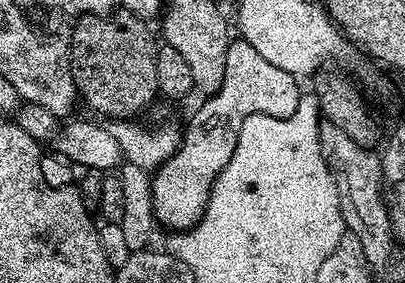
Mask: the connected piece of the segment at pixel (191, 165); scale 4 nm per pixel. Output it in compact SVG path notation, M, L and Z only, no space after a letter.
M240 37L231 38L228 45L228 58L224 65L224 85L216 95L203 98L202 104L194 111L194 116L187 121L182 131L182 142L177 144L175 150L166 157L166 160L153 172L150 188L152 189L152 205L154 217L159 224L162 223L174 233L189 231L202 220L202 214L206 212L206 206L210 200L210 190L214 188L214 180L217 179L223 169L232 161L232 153L238 147L240 129L246 123L248 117L253 115L281 115L283 117L296 113L296 105L303 97L303 88L298 88L299 76L292 73L284 73L284 69L276 69L276 65L266 60L252 45Z

